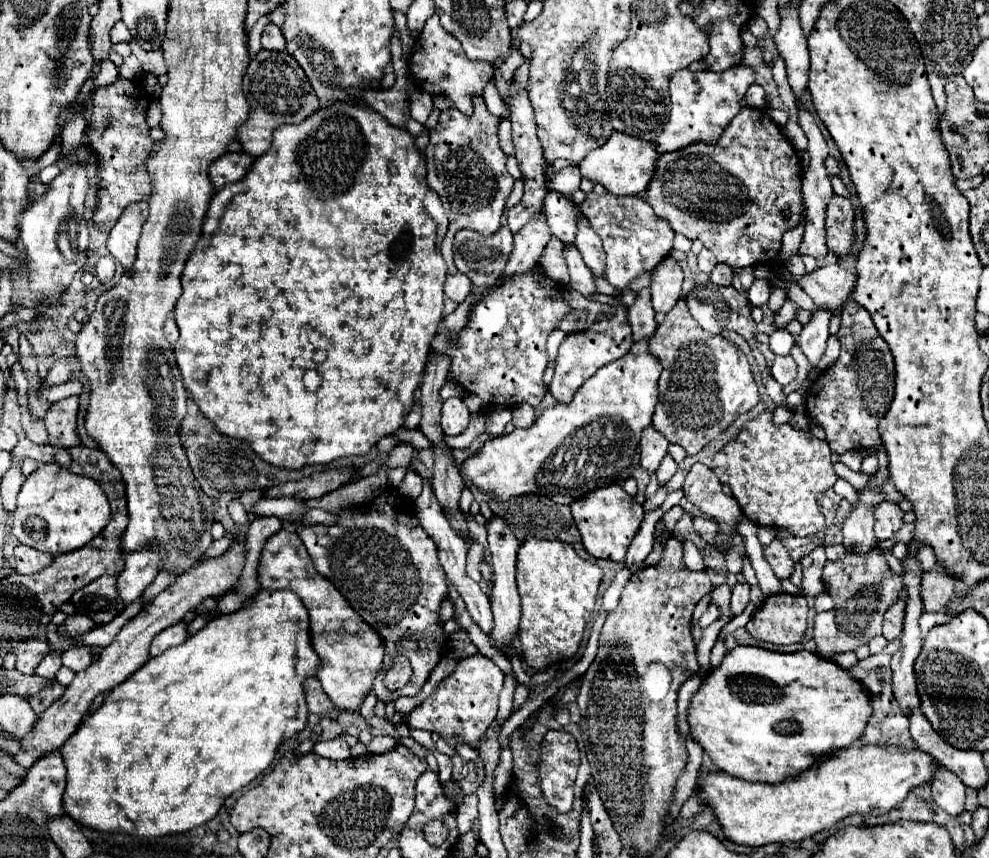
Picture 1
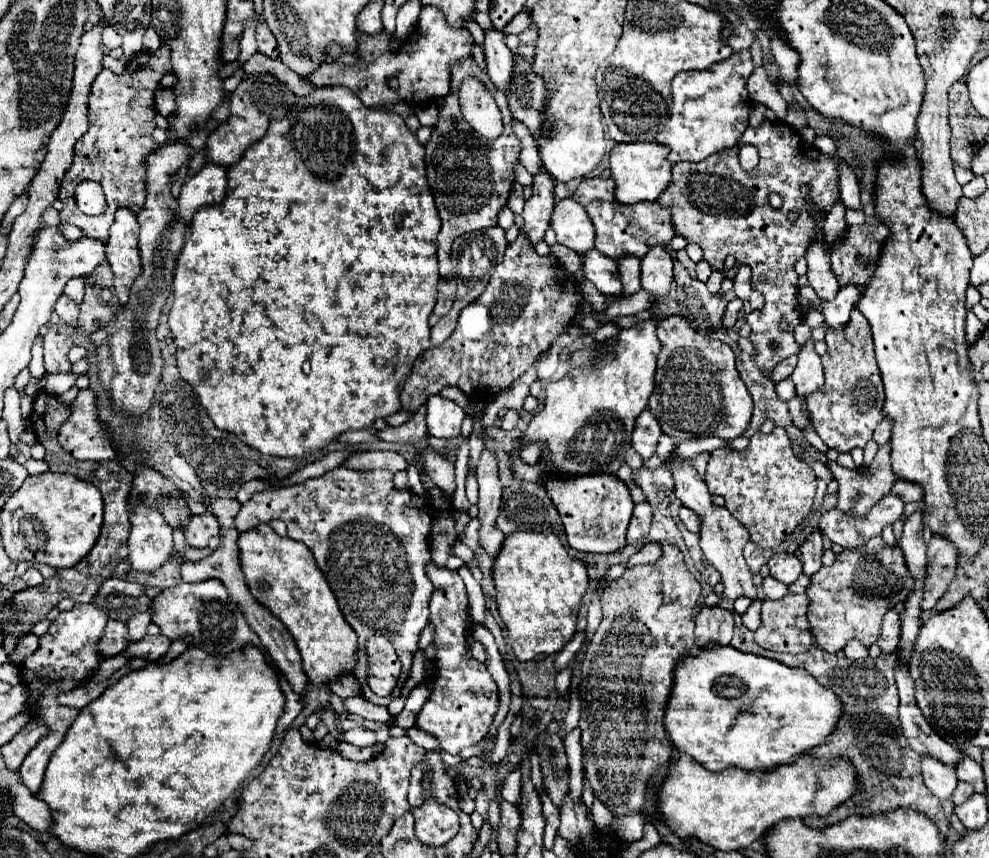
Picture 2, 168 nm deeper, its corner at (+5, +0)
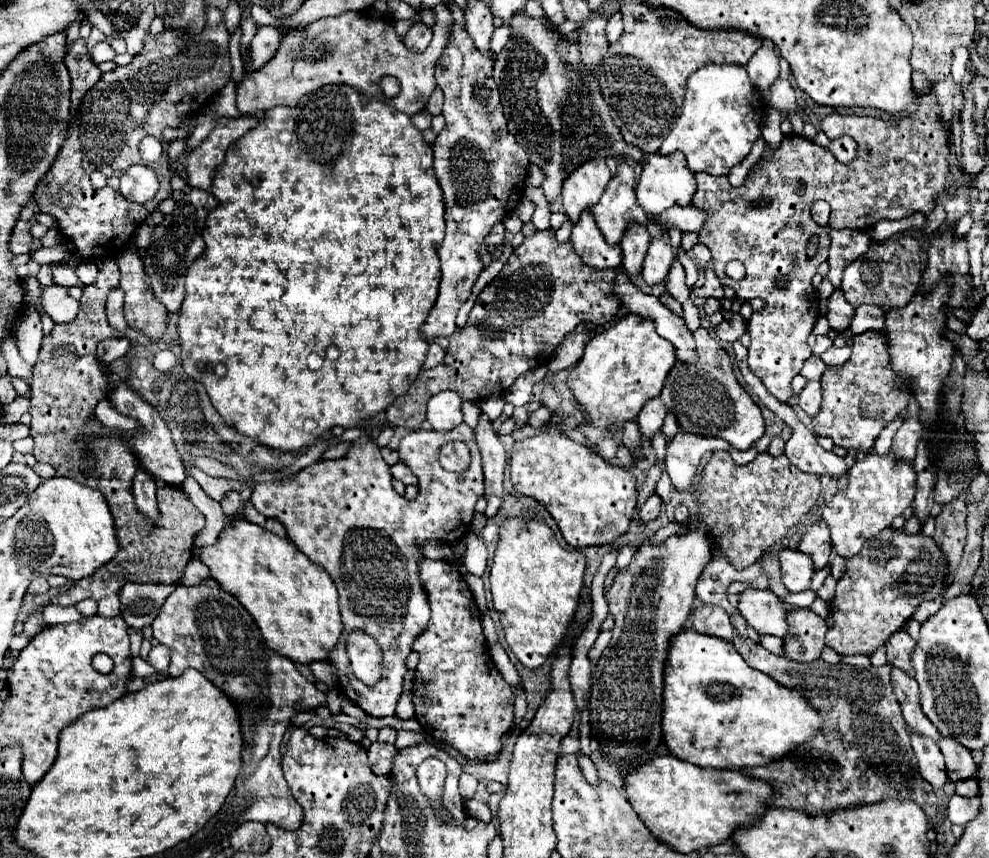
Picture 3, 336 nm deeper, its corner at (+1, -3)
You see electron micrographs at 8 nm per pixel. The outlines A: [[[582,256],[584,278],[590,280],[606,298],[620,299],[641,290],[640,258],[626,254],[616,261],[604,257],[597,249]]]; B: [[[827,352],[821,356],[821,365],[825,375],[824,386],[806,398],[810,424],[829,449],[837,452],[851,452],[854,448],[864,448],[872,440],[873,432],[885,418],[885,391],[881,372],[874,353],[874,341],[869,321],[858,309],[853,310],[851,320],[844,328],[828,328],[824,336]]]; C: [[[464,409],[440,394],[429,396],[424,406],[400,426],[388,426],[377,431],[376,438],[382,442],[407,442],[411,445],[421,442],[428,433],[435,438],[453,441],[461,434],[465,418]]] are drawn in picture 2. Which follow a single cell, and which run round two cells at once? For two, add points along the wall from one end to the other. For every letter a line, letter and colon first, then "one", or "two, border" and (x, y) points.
A: two, border (618, 261), (618, 277), (624, 294)
B: one
C: two, border (425, 404), (425, 426), (428, 432)

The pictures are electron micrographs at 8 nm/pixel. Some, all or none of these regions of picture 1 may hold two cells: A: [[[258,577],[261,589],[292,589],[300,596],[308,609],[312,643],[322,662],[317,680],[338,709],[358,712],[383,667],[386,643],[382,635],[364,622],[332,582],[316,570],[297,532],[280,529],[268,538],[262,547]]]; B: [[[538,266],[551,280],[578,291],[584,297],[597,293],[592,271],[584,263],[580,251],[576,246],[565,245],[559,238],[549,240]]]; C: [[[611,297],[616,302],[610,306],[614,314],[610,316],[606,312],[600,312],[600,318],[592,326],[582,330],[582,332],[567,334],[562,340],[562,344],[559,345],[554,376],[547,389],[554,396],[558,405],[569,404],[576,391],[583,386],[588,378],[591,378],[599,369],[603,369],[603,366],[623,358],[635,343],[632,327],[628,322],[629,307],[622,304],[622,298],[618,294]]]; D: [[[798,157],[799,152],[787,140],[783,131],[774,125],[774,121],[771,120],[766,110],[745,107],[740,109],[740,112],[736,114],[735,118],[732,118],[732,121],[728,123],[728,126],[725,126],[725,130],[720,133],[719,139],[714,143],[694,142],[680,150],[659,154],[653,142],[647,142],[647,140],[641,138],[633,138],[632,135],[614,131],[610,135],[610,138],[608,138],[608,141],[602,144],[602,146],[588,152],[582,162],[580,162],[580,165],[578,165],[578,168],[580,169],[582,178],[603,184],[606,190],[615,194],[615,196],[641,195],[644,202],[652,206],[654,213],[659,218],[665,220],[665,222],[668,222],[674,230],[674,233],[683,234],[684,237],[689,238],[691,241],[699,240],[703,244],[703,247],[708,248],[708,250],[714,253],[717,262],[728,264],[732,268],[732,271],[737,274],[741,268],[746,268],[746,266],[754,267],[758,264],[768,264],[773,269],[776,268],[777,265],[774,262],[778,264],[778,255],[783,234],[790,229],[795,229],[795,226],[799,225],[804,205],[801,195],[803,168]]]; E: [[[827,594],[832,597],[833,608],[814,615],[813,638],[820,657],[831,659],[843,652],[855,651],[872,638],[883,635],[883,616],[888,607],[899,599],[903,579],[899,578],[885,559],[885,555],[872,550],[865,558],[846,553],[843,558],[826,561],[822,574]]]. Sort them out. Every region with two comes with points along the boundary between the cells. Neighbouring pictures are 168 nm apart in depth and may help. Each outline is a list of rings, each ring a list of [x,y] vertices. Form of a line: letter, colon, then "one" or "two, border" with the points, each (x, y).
A: one
B: two, border (565, 245), (563, 255), (568, 268), (567, 286)
C: one
D: two, border (659, 154), (652, 170), (652, 176), (641, 195)
E: one

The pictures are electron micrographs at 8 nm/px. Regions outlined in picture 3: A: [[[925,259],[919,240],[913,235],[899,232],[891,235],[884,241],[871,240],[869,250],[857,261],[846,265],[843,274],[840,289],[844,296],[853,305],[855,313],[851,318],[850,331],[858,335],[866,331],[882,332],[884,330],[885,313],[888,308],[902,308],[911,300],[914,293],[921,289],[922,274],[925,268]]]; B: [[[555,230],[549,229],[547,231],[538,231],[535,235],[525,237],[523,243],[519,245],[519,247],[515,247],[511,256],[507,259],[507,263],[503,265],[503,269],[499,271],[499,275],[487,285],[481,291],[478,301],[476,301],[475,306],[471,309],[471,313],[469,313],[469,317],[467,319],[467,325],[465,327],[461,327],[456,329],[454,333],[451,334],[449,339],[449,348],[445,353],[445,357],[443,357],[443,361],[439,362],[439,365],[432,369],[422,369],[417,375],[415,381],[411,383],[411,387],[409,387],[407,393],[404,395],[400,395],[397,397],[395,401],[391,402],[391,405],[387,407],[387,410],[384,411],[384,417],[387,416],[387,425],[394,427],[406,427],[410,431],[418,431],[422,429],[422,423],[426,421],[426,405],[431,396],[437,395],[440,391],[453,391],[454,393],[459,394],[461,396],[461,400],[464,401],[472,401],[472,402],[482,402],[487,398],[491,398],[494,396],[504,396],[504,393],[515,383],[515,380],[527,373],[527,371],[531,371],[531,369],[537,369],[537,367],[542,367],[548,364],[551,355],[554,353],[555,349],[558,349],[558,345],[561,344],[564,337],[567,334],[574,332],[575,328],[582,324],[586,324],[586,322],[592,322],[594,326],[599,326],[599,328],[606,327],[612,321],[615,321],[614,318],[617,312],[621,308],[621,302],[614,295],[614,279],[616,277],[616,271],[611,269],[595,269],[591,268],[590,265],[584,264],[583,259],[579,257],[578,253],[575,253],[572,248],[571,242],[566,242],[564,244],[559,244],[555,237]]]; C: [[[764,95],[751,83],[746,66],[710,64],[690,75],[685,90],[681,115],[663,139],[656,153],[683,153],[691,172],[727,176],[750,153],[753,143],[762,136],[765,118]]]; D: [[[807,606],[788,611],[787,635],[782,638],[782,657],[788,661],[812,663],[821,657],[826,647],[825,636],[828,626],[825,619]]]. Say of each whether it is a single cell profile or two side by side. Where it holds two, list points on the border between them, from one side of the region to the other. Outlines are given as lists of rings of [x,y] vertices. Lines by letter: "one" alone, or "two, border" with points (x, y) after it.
A: two, border (854, 308), (858, 304), (871, 303), (885, 310)
B: one
C: one
D: one

